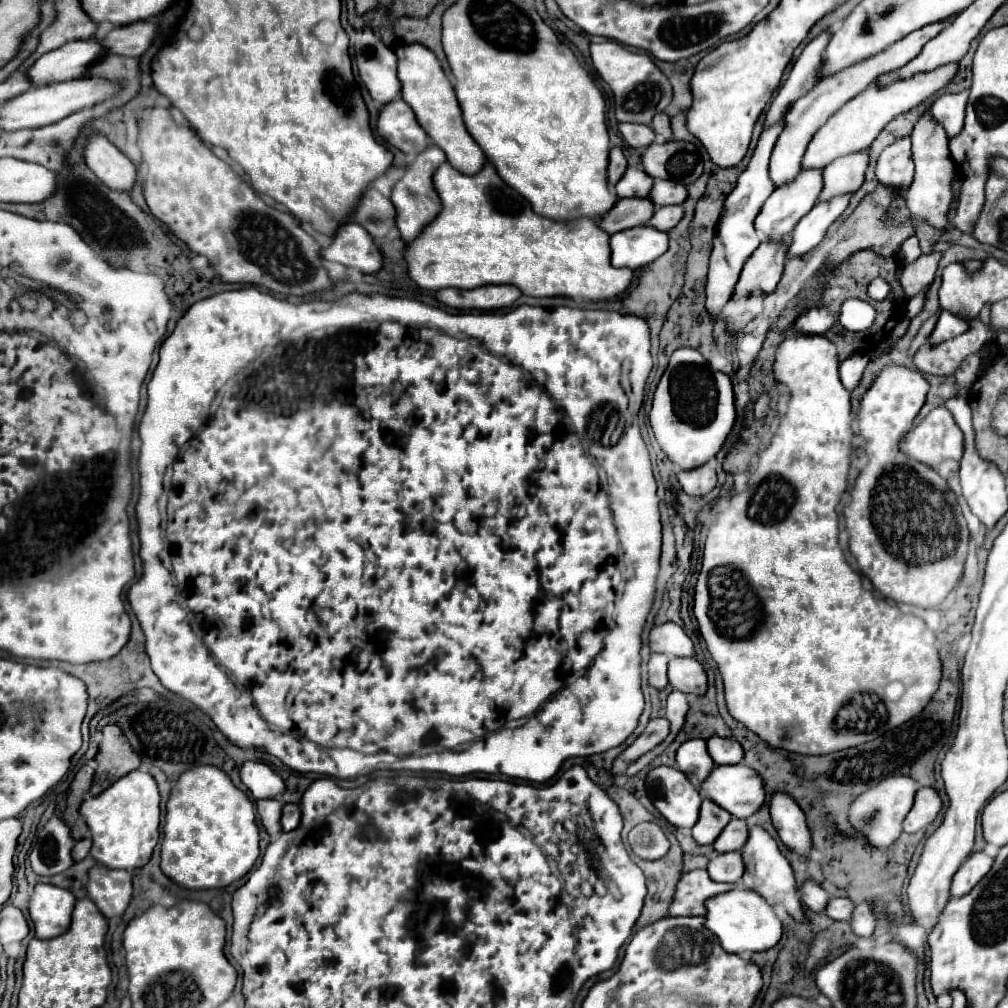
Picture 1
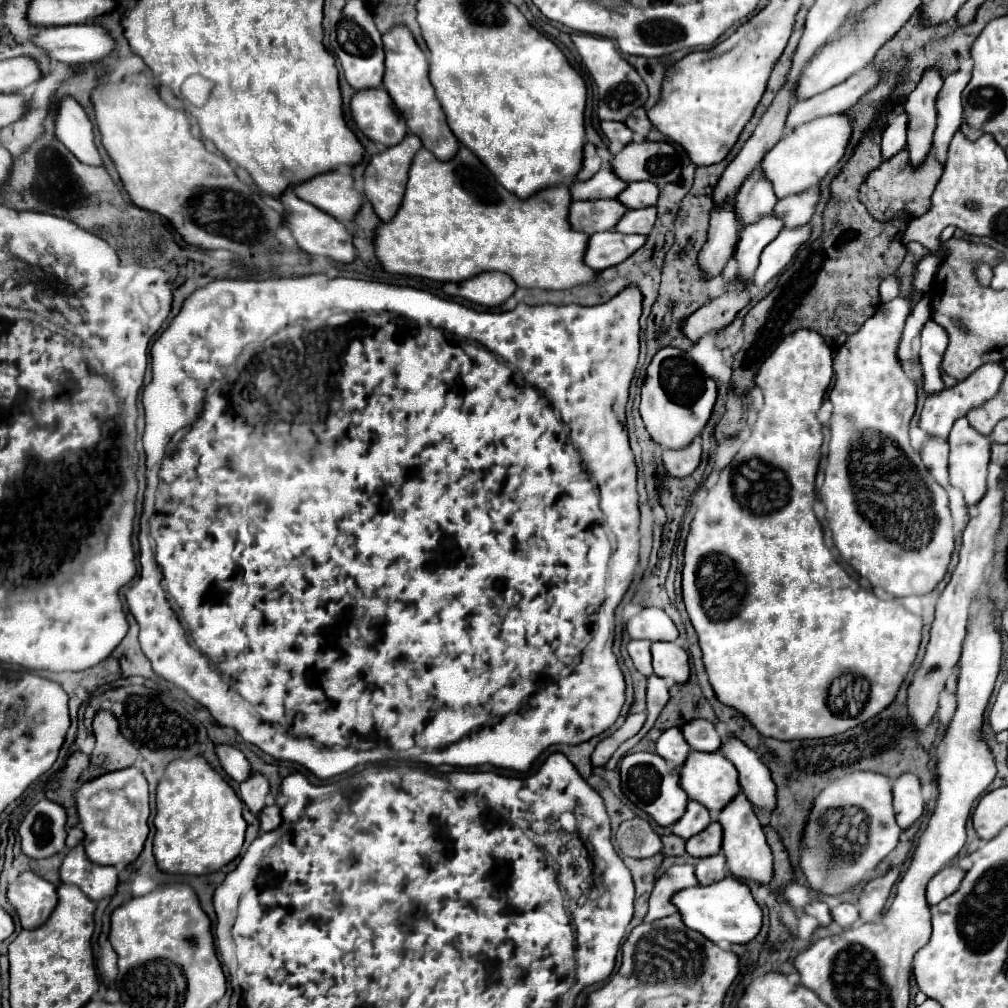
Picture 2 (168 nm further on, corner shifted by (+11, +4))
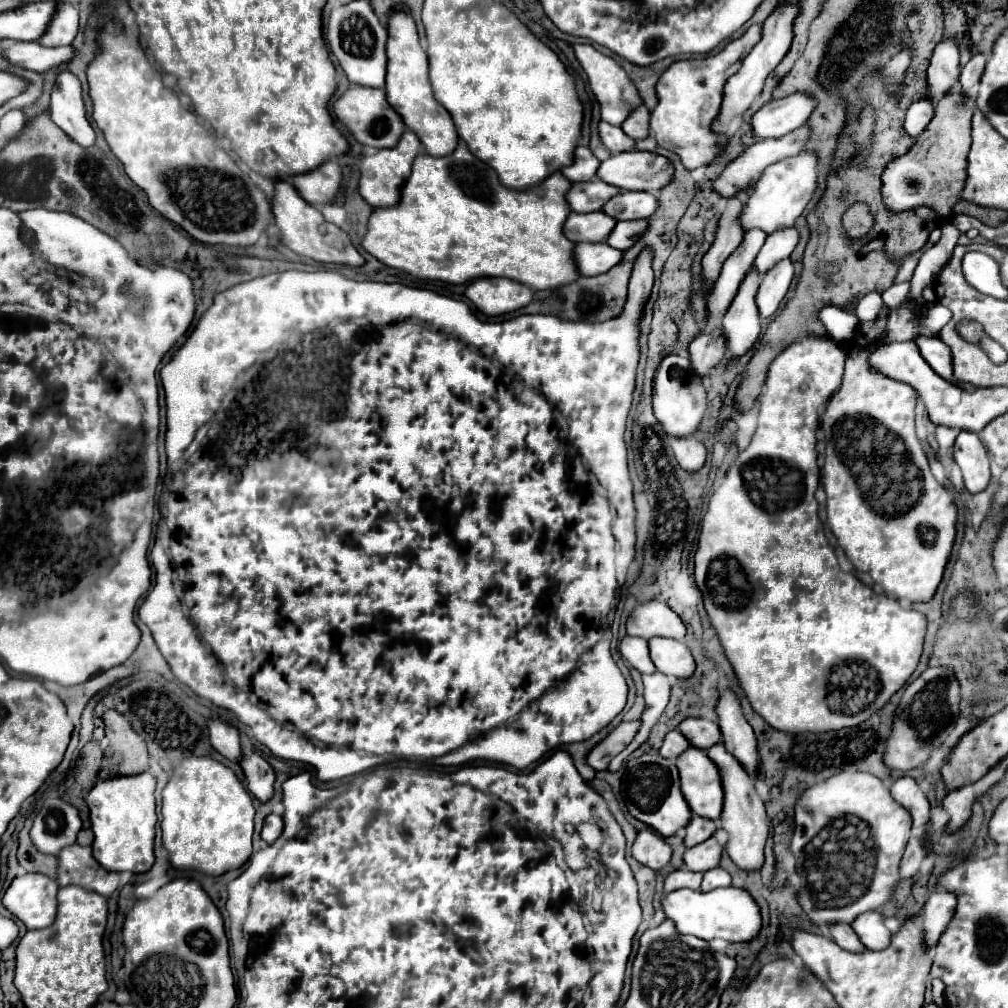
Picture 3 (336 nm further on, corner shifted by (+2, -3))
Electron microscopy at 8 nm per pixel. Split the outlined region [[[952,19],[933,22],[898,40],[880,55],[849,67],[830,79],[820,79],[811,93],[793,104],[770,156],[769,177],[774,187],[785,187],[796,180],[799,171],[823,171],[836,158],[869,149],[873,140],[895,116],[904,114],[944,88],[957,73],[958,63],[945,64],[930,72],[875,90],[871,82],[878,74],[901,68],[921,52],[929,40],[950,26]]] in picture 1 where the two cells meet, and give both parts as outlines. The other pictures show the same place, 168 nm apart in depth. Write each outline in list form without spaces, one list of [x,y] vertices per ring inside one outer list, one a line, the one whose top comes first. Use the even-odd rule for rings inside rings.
[[[952,19],[941,20],[926,25],[924,28],[919,28],[919,30],[905,36],[904,39],[892,44],[892,47],[887,48],[880,55],[864,60],[864,63],[859,63],[856,67],[849,67],[838,75],[833,75],[830,79],[820,79],[820,82],[816,84],[811,93],[793,104],[792,111],[785,117],[784,127],[782,127],[782,132],[774,144],[770,156],[770,183],[774,187],[785,187],[785,185],[793,183],[793,180],[796,180],[796,176],[799,175],[799,171],[801,171],[801,161],[805,155],[807,145],[809,145],[815,132],[829,120],[829,117],[833,116],[834,112],[840,111],[844,104],[849,103],[849,100],[863,92],[865,88],[870,87],[874,77],[877,77],[878,74],[887,72],[890,69],[901,68],[902,65],[913,60],[913,57],[919,55],[925,44],[929,43],[929,40],[938,36],[940,32],[950,26],[950,22],[952,22]]]
[[[958,63],[945,64],[930,72],[922,72],[900,83],[894,83],[890,87],[880,90],[875,90],[874,86],[865,88],[863,92],[849,100],[849,103],[844,104],[840,111],[834,112],[824,126],[815,132],[802,157],[801,171],[823,171],[836,158],[869,149],[888,122],[891,122],[895,116],[915,108],[926,98],[944,88],[956,75],[957,68]]]

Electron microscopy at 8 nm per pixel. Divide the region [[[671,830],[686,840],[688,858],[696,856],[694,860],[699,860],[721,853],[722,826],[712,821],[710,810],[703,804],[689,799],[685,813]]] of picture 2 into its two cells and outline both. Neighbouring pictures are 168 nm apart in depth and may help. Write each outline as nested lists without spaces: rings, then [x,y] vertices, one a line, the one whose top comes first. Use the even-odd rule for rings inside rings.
[[[689,799],[685,813],[678,822],[674,823],[671,830],[674,834],[677,834],[677,836],[687,841],[692,836],[696,836],[696,834],[705,830],[712,822],[710,810],[703,804]]]
[[[713,821],[701,833],[686,841],[688,858],[696,856],[694,860],[715,856],[721,853],[723,829],[721,824]]]

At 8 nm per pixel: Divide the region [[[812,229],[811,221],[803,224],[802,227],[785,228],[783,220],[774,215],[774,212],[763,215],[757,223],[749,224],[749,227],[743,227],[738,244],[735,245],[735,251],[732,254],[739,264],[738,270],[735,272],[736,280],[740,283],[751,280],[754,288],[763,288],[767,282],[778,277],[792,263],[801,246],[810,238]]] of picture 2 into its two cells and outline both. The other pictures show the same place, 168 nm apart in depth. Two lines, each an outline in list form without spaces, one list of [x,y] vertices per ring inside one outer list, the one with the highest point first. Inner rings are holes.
[[[774,212],[765,214],[757,223],[743,227],[738,244],[732,254],[739,266],[735,278],[740,283],[750,282],[759,266],[759,259],[766,246],[783,230],[783,220]]]
[[[811,221],[802,227],[785,228],[766,246],[759,259],[759,266],[753,274],[751,282],[754,288],[761,289],[772,278],[778,277],[790,263],[803,244],[812,234]]]

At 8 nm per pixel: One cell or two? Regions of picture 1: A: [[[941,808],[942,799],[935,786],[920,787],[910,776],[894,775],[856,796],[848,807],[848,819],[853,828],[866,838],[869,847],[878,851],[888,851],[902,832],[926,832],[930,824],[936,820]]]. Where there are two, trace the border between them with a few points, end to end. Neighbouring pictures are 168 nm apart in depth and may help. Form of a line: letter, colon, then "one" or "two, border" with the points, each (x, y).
A: two, border (919, 786), (914, 793), (912, 805), (902, 820), (902, 831)

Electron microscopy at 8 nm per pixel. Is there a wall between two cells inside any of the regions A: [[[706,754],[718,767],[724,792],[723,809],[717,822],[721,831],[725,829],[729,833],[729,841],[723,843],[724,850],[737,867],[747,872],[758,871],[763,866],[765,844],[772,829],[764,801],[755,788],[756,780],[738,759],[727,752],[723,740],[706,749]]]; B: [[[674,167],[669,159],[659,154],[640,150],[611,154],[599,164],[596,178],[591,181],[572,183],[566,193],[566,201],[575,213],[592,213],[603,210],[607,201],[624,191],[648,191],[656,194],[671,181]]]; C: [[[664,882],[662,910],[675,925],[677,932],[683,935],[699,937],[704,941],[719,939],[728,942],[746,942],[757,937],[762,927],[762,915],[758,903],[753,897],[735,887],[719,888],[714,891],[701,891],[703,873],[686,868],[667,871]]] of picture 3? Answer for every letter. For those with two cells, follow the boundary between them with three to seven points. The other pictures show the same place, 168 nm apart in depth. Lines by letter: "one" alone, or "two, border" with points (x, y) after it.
A: one
B: two, border (596, 178), (598, 177), (608, 184), (622, 189)
C: two, border (698, 889), (683, 887), (665, 894)

